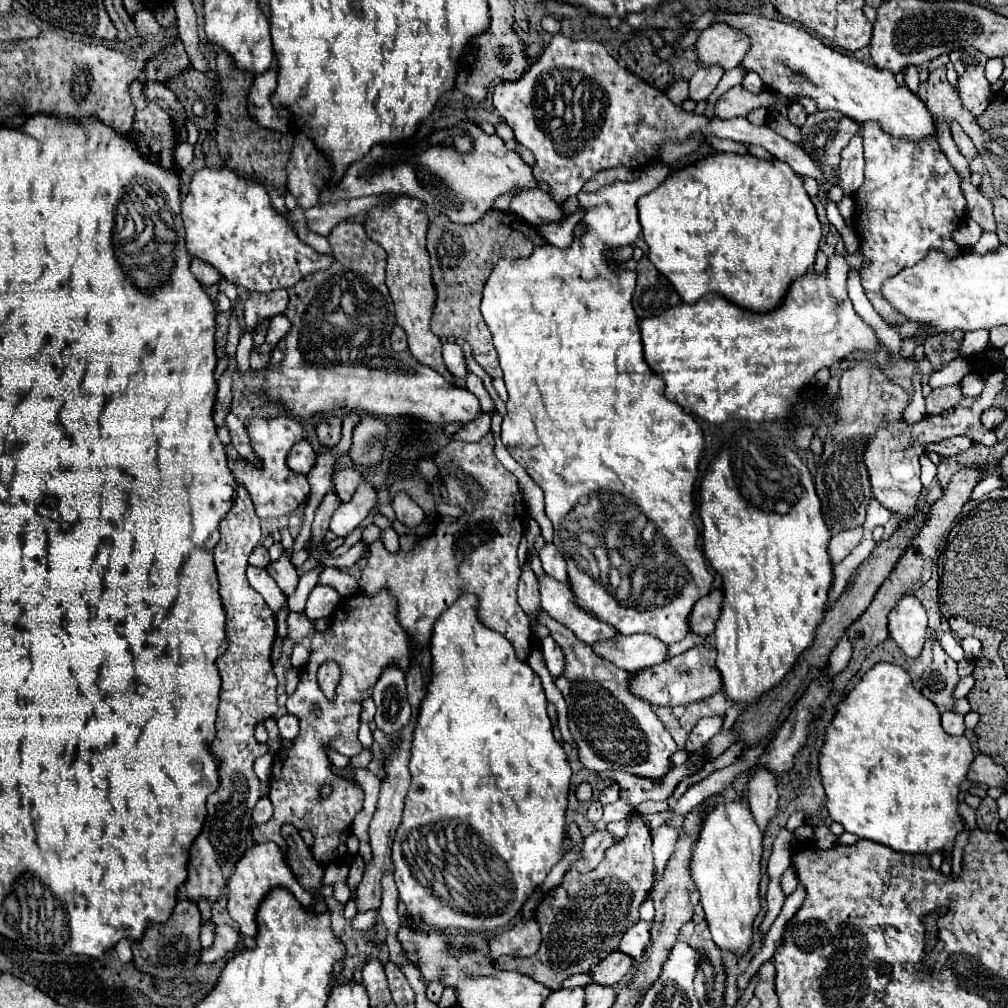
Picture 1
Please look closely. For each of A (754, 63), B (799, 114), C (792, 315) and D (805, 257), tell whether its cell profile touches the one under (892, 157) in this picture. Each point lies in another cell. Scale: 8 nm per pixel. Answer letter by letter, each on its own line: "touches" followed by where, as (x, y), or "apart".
A: touches (895, 136)
B: apart
C: touches (865, 259)
D: apart

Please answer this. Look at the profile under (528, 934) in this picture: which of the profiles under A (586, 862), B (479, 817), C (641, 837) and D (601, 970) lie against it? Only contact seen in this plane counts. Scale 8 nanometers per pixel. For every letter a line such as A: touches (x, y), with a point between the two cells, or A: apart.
A: apart
B: touches (512, 922)
C: touches (536, 950)
D: apart

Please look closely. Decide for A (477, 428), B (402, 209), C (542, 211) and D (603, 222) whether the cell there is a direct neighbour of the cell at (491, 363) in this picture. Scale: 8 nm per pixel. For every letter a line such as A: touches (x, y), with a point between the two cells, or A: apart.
A: apart
B: touches (432, 282)
C: touches (522, 219)
D: touches (481, 301)

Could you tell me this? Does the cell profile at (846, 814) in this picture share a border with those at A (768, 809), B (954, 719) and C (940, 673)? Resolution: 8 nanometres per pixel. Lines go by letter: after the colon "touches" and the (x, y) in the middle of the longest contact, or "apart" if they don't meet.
A: apart
B: touches (944, 729)
C: touches (929, 699)

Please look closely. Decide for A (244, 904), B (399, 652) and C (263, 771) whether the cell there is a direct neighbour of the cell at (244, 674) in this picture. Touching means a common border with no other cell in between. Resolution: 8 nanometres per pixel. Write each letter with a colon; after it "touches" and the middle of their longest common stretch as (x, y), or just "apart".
A: touches (236, 863)
B: touches (249, 833)
C: touches (253, 767)

